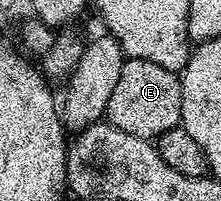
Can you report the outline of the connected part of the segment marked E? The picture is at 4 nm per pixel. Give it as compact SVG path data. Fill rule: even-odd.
M129 58L122 64L118 85L110 95L106 120L130 136L155 140L180 125L182 116L182 88L177 74L154 64L151 60Z

